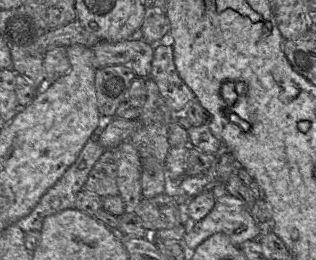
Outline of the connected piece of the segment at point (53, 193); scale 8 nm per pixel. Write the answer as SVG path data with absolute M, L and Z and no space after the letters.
M97 134L94 135L63 176L46 191L30 214L19 219L16 225L25 233L40 231L47 216L75 208L77 194L84 190L93 166L105 151L97 139Z

